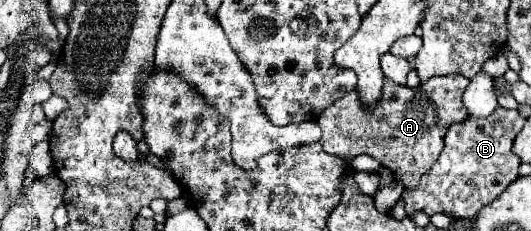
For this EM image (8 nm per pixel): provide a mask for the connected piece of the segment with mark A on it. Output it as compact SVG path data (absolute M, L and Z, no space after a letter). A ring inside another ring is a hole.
M459 74L435 76L417 88L407 88L385 80L383 100L371 112L359 104L359 94L353 90L317 118L323 130L319 142L327 154L335 154L339 158L369 154L385 168L393 170L395 180L403 182L405 188L413 188L441 154L447 128L467 118L467 110L463 106L463 90L467 84L469 80Z

